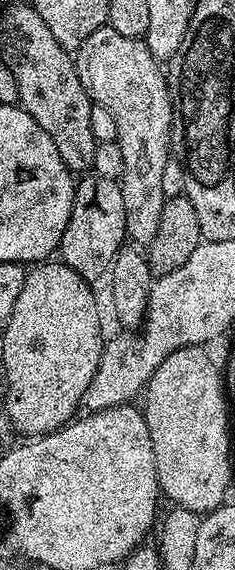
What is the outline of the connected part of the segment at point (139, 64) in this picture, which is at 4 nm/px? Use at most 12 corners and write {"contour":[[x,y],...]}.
{"contour":[[93,31],[73,58],[117,123],[127,236],[153,243],[171,90],[146,40]]}

